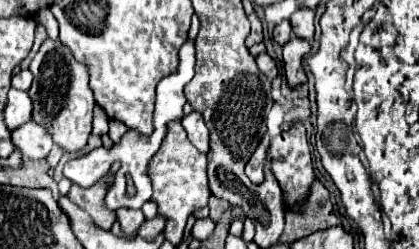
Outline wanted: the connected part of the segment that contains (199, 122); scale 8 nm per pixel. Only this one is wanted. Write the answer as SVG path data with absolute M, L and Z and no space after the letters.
M192 111L188 115L182 117L182 127L188 135L188 141L200 151L200 153L208 153L208 127L204 125L204 119L200 113Z

